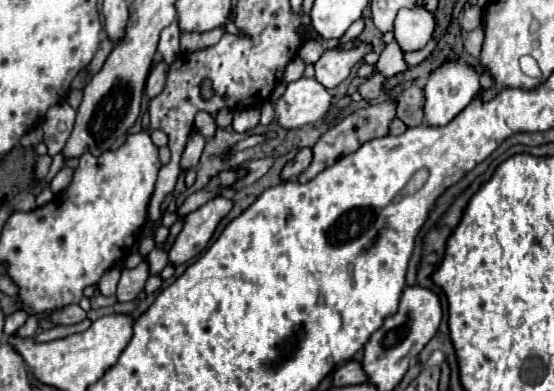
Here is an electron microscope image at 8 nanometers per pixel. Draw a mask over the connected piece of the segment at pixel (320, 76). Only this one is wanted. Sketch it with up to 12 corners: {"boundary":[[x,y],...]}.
{"boundary":[[362,41],[336,45],[314,63],[316,79],[334,89],[372,51]]}

